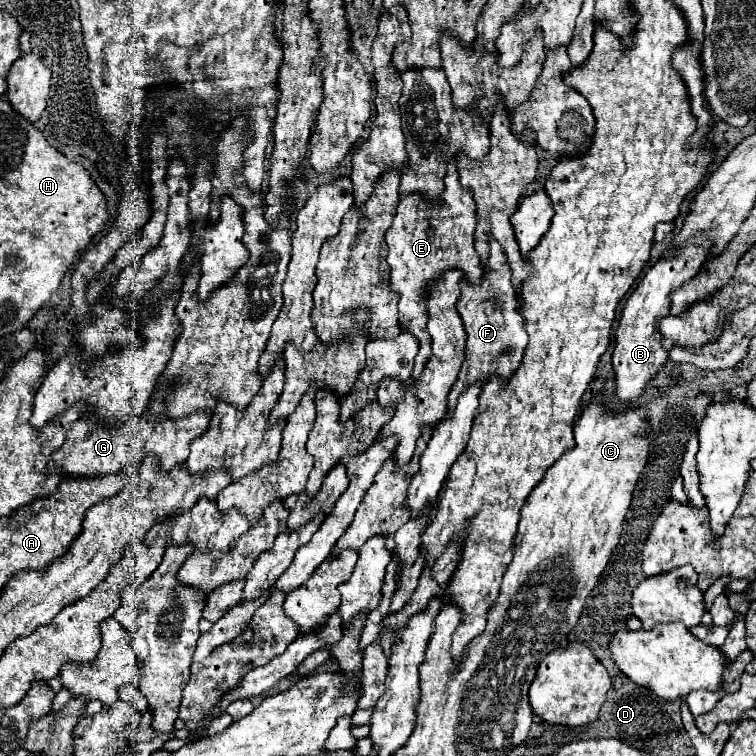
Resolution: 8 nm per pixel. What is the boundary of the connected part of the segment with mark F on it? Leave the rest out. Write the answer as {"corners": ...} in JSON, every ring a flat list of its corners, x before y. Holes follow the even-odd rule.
{"corners":[[491,238,491,248,489,248,489,260,487,260,487,268,483,274,483,282,473,288,471,284,465,284,465,278,461,280,461,296,455,304,461,320,463,320,463,328,467,334,467,342,465,342,465,360,459,372,459,380,453,384,451,392,449,392,449,410,455,408,459,394,471,386,477,380,487,382,493,374,499,374,501,378,509,378,515,368,519,366,521,358,523,358,523,350,527,346,527,332,523,328,523,316,517,310,517,292,511,284,511,268,501,252,501,246,497,244,497,240],[505,346,511,346,511,352,503,352]]}

